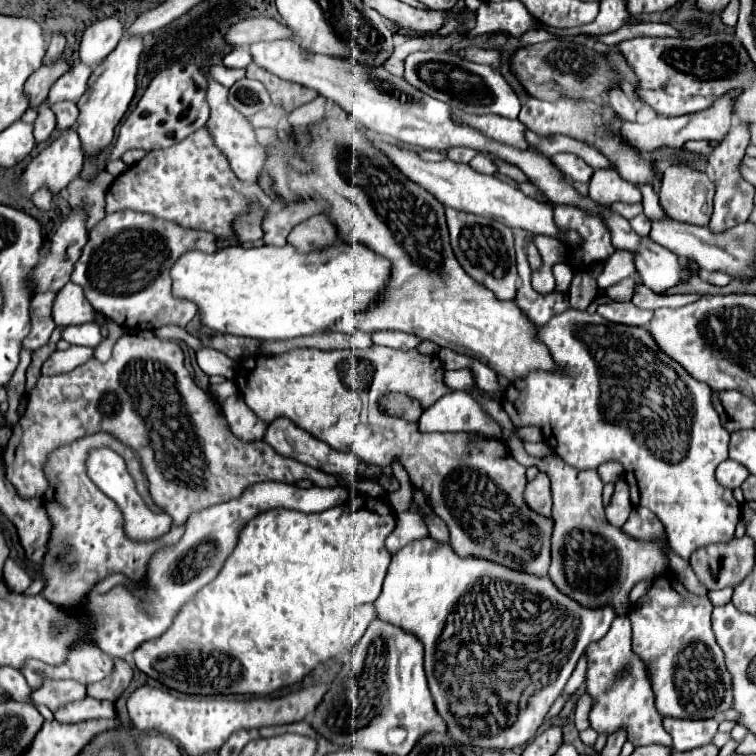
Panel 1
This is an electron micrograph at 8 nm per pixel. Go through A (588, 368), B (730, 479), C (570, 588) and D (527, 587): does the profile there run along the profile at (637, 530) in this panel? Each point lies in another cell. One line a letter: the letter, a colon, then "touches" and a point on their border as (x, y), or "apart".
A: touches (655, 514)
B: apart
C: touches (640, 538)
D: apart

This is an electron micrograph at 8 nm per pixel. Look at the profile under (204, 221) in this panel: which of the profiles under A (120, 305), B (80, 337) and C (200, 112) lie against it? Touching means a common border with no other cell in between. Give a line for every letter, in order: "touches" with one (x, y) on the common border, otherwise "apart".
A: touches (165, 219)
B: apart
C: touches (176, 142)

